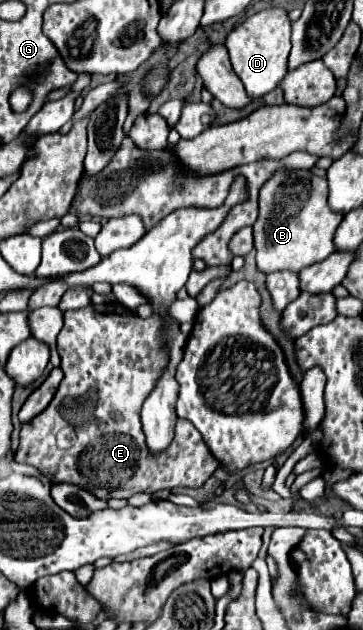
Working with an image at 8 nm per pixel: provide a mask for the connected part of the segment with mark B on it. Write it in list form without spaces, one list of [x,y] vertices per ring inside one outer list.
[[[293,170],[293,172],[277,172],[259,192],[259,218],[253,224],[255,230],[255,250],[257,250],[257,268],[263,274],[289,270],[299,272],[305,266],[317,264],[325,260],[329,254],[335,252],[331,242],[343,214],[335,214],[327,206],[327,180],[319,176],[311,176],[307,170]]]

